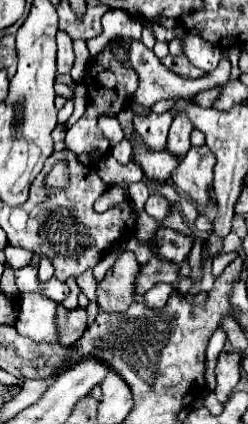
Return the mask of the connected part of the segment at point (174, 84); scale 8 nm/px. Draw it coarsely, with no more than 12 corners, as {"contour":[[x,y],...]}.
{"contour":[[133,40],[129,60],[139,76],[133,116],[159,100],[193,98],[225,84],[231,62],[195,80],[179,78],[153,50]]}

